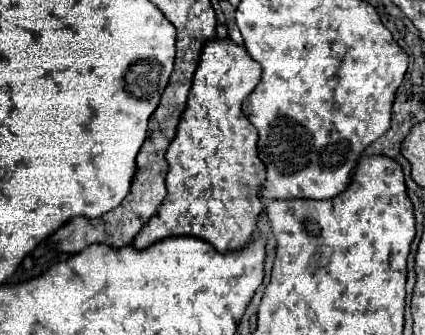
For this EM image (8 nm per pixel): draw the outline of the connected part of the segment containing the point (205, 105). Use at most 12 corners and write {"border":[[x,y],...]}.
{"border":[[208,39],[142,249],[252,239],[266,171],[242,101],[260,65]]}

